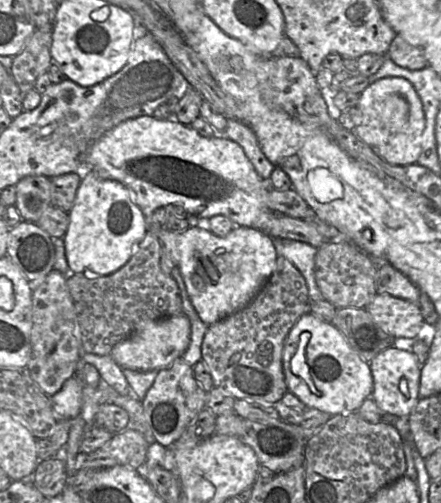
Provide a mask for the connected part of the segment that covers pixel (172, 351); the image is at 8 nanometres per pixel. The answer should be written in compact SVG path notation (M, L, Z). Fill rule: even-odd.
M183 313L162 319L141 321L127 338L112 348L110 354L122 368L138 371L161 370L182 357L189 346L190 335L190 320Z

